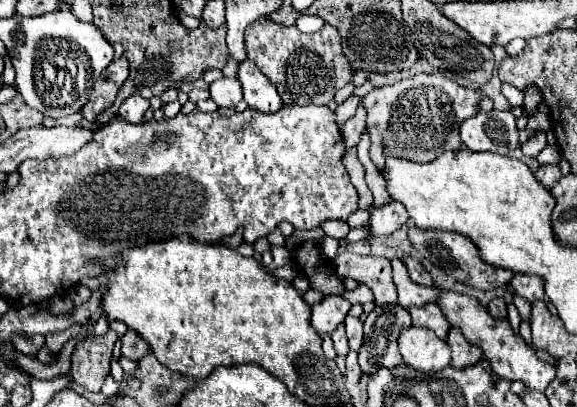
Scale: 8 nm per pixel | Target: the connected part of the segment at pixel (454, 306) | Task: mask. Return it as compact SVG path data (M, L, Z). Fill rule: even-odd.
M441 290L435 302L441 312L445 314L445 318L449 320L451 326L457 326L463 336L477 348L481 348L483 358L491 364L493 372L499 378L505 378L509 382L521 380L527 384L527 388L533 390L545 390L545 386L555 378L555 368L547 362L543 362L541 358L537 358L533 346L529 346L511 326L509 320L495 320L489 310L475 298L467 296L467 294L457 294L451 290Z

